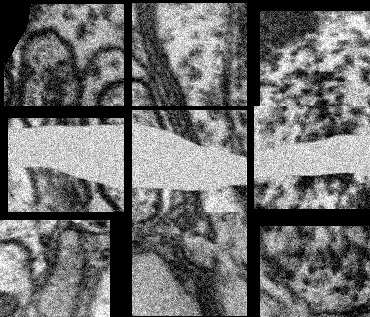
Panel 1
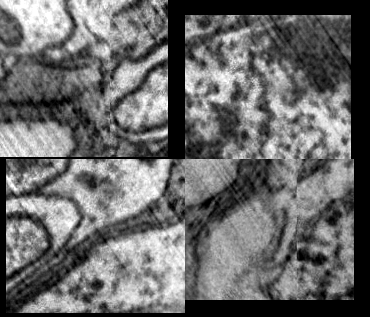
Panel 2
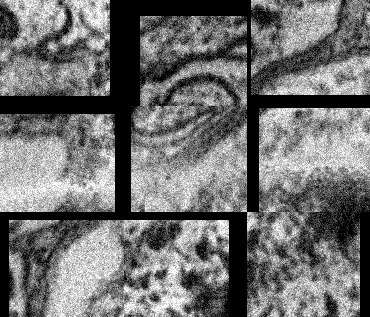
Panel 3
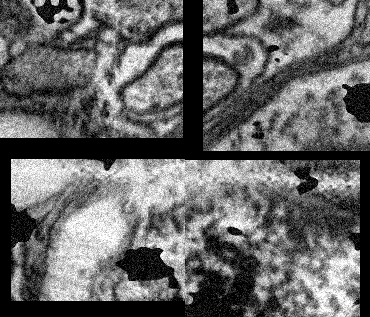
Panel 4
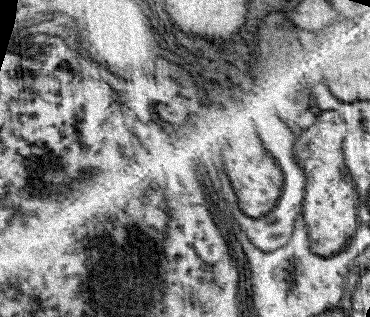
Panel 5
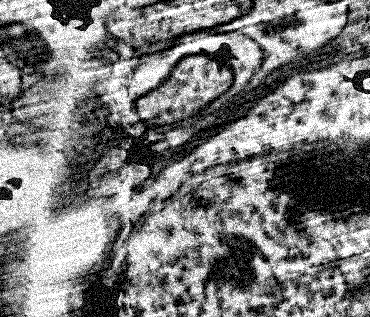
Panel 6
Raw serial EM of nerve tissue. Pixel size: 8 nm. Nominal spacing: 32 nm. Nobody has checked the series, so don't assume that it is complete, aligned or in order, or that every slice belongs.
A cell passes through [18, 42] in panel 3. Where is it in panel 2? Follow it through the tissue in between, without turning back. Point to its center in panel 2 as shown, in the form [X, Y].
[19, 10]

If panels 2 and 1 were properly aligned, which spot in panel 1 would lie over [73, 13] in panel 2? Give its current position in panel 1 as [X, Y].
[5, 238]

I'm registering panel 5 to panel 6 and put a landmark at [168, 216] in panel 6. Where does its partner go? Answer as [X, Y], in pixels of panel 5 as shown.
[119, 129]

